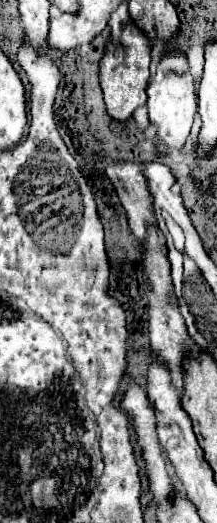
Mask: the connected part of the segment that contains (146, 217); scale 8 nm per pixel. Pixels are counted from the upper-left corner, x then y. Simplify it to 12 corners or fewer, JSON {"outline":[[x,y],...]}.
{"outline":[[112,161],[106,177],[142,241],[156,223],[142,167]]}

